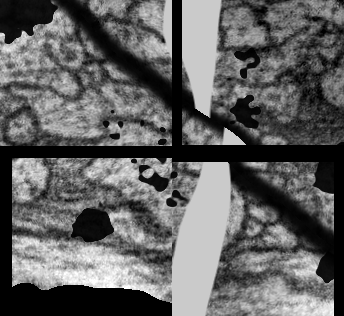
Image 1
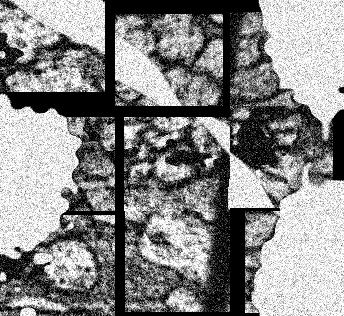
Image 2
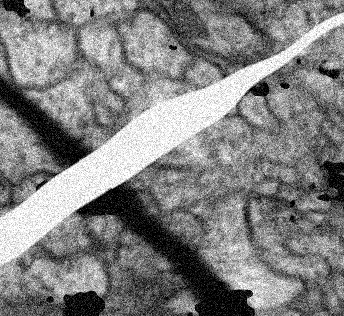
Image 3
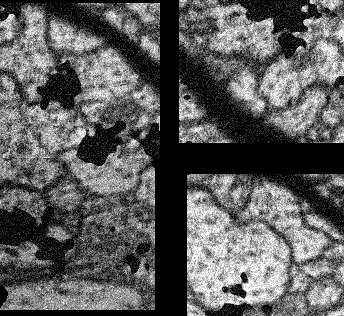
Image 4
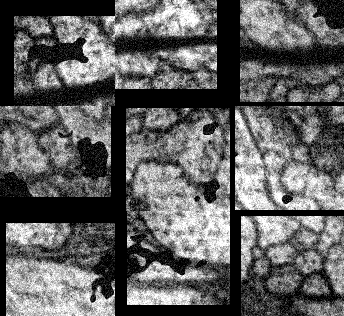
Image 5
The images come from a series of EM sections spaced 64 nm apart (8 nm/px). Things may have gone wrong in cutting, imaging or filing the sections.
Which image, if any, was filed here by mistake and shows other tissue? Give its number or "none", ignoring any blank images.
none

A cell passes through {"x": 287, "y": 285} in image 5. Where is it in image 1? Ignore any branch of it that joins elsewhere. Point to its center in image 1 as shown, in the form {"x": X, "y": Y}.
{"x": 281, "y": 236}

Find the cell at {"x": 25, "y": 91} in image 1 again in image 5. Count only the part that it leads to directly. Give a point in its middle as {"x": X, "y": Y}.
{"x": 199, "y": 145}

